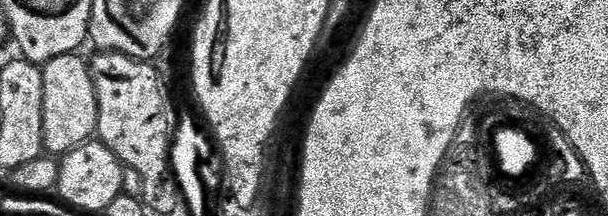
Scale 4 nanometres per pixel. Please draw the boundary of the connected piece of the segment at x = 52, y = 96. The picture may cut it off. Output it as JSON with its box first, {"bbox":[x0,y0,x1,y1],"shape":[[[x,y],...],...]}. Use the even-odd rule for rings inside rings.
{"bbox":[42,53,98,155],"shape":[[[78,53],[60,55],[42,66],[44,75],[44,143],[50,155],[65,155],[85,145],[98,131],[98,100],[90,62]]]}

